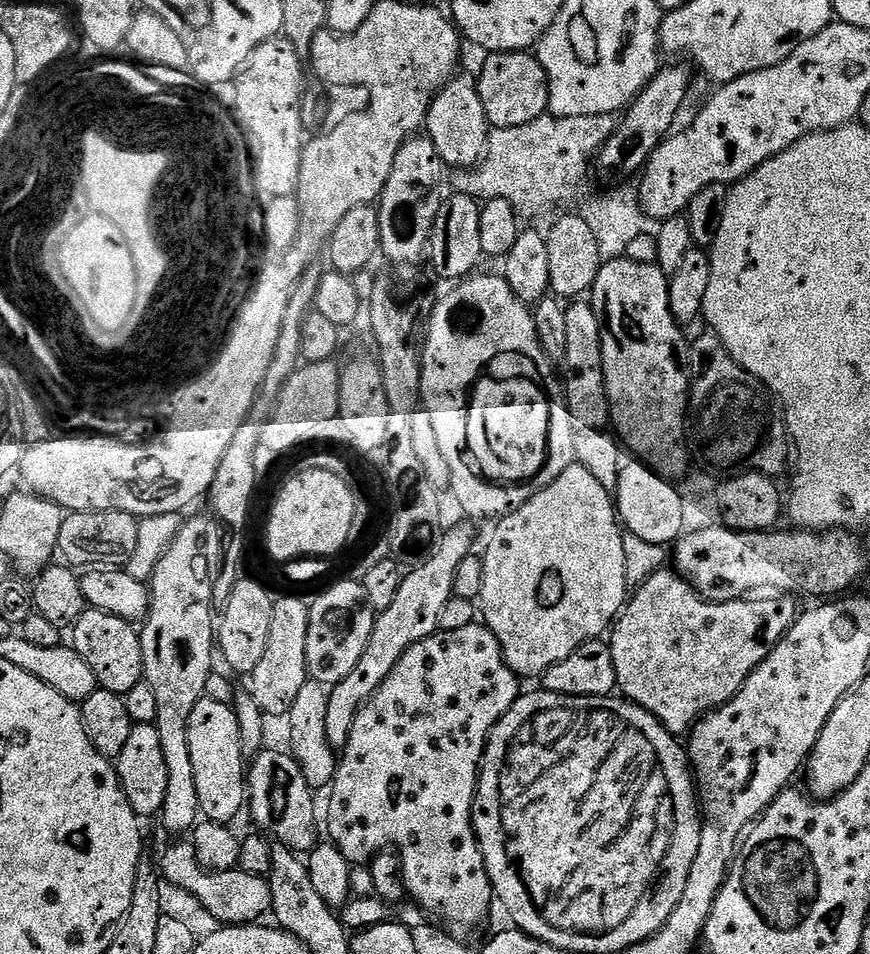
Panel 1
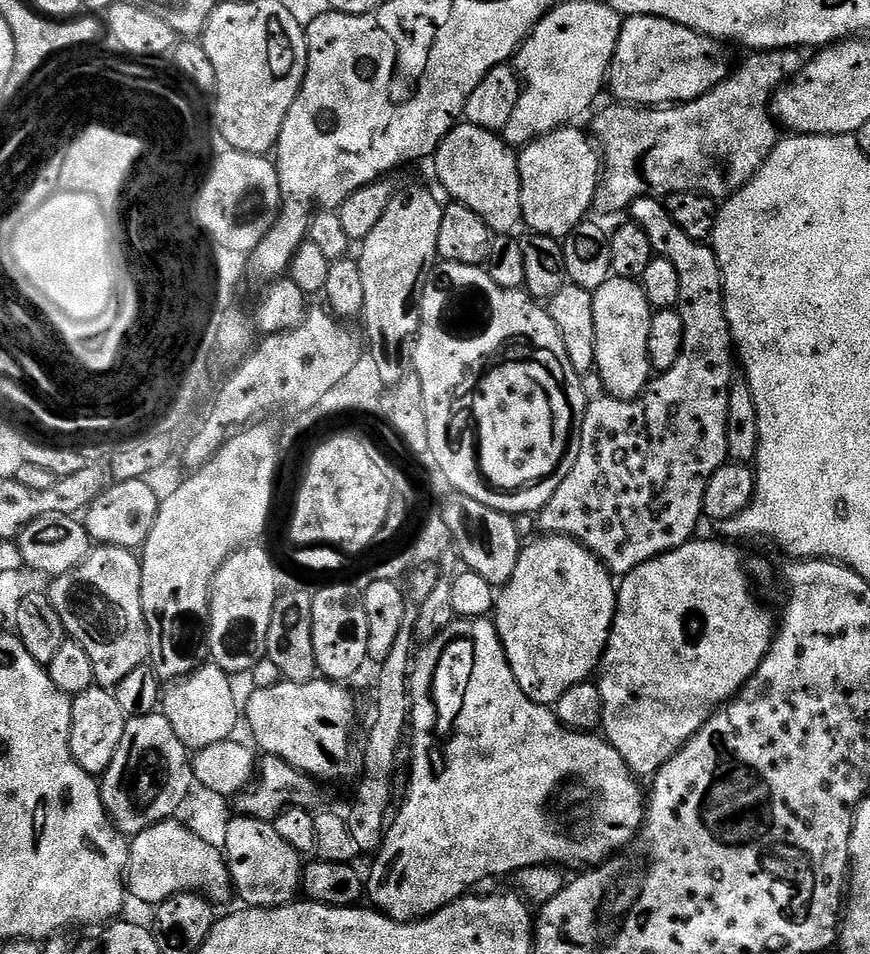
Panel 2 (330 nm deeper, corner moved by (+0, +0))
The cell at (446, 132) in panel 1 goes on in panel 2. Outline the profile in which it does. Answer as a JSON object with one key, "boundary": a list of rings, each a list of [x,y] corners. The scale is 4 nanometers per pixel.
{"boundary":[[[467,122],[457,123],[436,148],[435,160],[441,186],[455,203],[474,210],[474,214],[486,222],[489,232],[508,234],[515,224],[521,223],[520,161],[513,145],[504,141],[503,135]]]}

